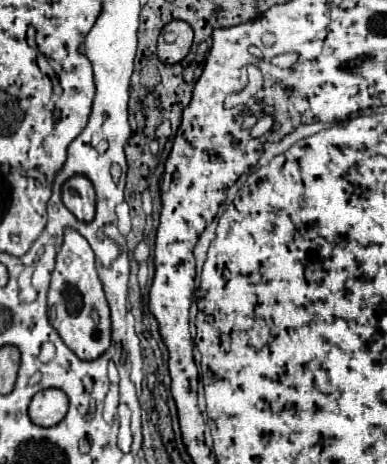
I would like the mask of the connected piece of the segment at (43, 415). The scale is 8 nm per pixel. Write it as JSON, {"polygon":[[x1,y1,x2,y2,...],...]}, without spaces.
{"polygon":[[55,387,39,391,29,405,29,415,37,425,57,425,67,415,67,395]]}

